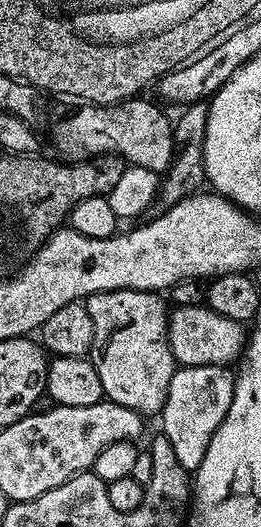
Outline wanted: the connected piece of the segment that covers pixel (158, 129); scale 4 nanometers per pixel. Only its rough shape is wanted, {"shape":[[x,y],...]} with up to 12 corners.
{"shape":[[136,97],[67,125],[91,157],[152,173],[175,158],[174,126]]}

